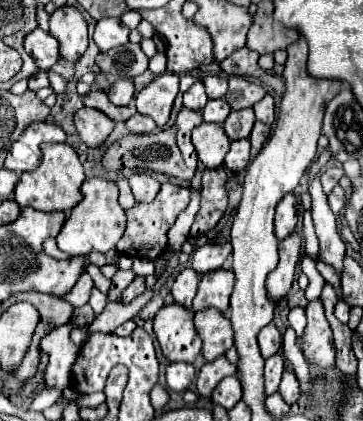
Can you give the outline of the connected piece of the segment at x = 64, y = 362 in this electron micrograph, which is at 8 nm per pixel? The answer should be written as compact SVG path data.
M62 325L50 335L44 335L40 341L40 350L50 355L50 361L44 369L44 389L58 387L60 391L70 385L70 369L76 361L78 347L68 339L70 325Z

